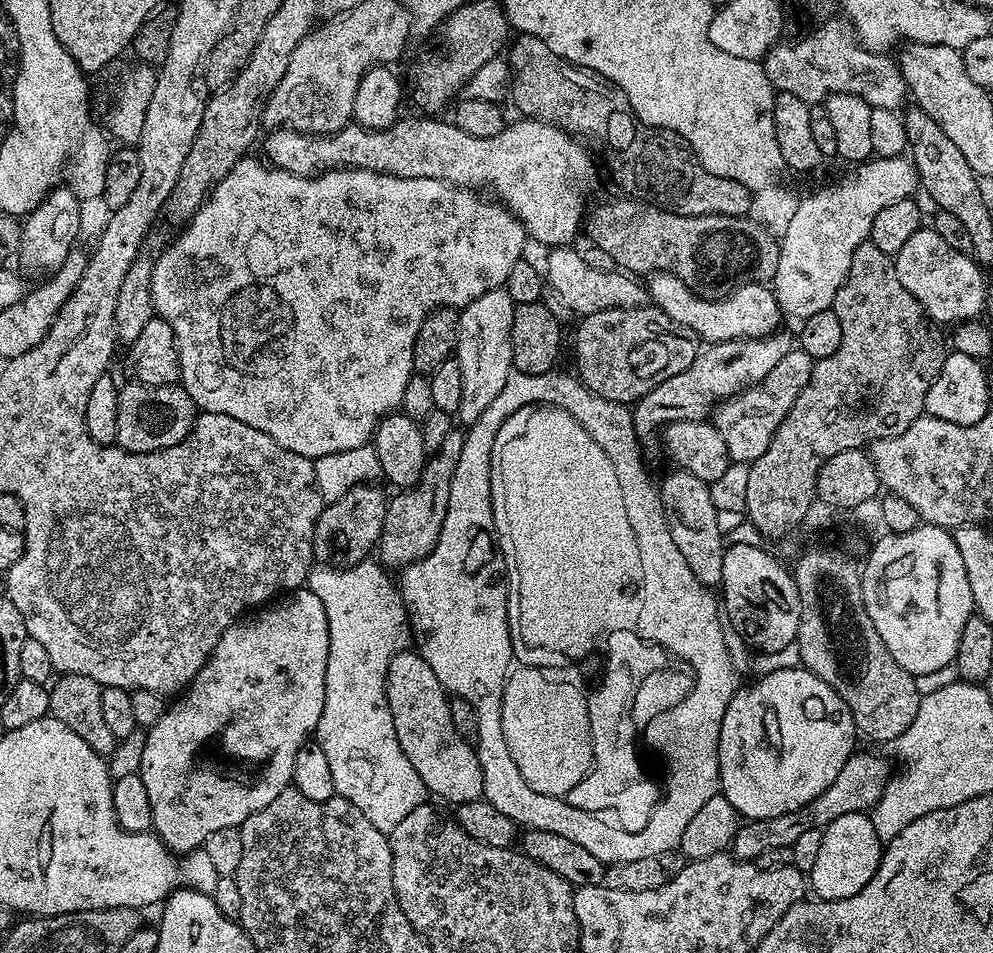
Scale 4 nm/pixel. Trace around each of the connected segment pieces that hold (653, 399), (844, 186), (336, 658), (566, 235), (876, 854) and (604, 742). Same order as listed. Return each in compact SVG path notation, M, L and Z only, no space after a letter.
M777 330L772 335L762 338L727 340L717 344L708 344L705 352L704 349L697 351L694 362L690 362L690 366L686 370L682 370L682 374L674 374L674 378L666 378L666 382L654 386L654 390L650 390L650 394L646 394L641 400L636 401L632 408L632 421L641 441L648 442L655 432L657 435L667 424L675 420L703 420L713 409L730 399L731 396L737 396L745 388L762 382L762 378L766 378L766 374L770 374L770 370L774 370L774 366L778 366L778 362L782 362L782 358L786 358L786 354L794 347L793 333L791 336L790 333L784 331Z
M876 156L861 163L857 172L844 176L837 182L836 188L820 188L801 199L794 219L786 226L786 234L779 237L780 257L778 270L770 282L776 294L776 301L785 317L793 316L796 322L810 318L810 314L819 314L831 308L846 274L850 270L850 258L854 258L854 250L870 237L870 226L885 206L890 202L898 202L915 197L918 192L918 175L911 159L904 156Z
M375 559L362 560L353 563L351 566L344 566L339 572L339 567L328 566L325 572L313 570L309 572L306 586L314 594L318 594L318 598L322 601L322 606L326 609L326 618L328 619L328 629L330 630L330 646L328 647L328 661L326 662L326 694L324 695L324 705L322 706L322 718L318 722L314 733L315 743L322 746L322 750L326 750L326 758L330 762L330 771L334 777L334 786L336 787L336 795L341 796L344 800L349 800L352 804L358 806L358 810L362 810L362 814L366 814L366 818L370 818L370 822L374 822L374 826L378 826L378 830L382 830L385 834L390 834L394 830L394 826L398 826L398 822L402 822L402 818L406 818L406 814L410 814L410 810L414 810L418 805L425 803L426 797L429 795L428 788L422 782L422 778L418 778L418 770L414 770L414 766L410 766L410 758L406 758L406 754L402 754L402 746L398 746L398 734L394 734L394 718L390 714L390 706L386 698L386 674L388 667L397 652L405 647L404 643L409 643L410 636L404 623L407 621L407 612L404 609L404 601L400 599L399 591L392 592L368 592L364 590L364 570L377 568L378 564Z
M401 118L395 124L391 124L389 128L382 130L370 130L369 128L361 128L359 124L349 123L347 128L333 132L330 136L311 136L308 132L295 132L292 128L277 128L267 133L266 139L263 141L263 155L275 167L286 170L292 174L299 176L314 176L322 172L329 171L333 168L365 168L366 170L374 170L375 172L388 172L391 176L398 178L434 178L441 180L447 184L454 184L457 188L471 188L473 190L484 190L484 187L493 188L497 192L499 203L503 204L512 215L519 218L520 223L524 225L524 231L529 237L532 236L540 244L548 244L547 246L568 246L573 243L572 239L576 235L581 235L582 225L586 220L586 207L584 208L584 195L592 188L592 183L596 180L596 168L592 165L592 156L583 148L581 141L573 136L570 132L564 132L558 126L547 124L541 120L529 120L527 118L516 118L516 121L505 123L504 129L498 134L494 134L494 138L474 138L474 134L466 134L466 130L458 130L458 126L449 122L444 118L420 118L424 120L407 120Z
M868 812L842 814L842 818L834 818L822 829L821 846L818 858L810 873L810 888L817 900L841 900L858 894L870 878L878 870L880 860L884 857L885 845L878 838L878 830L874 830L874 822Z
M620 629L608 633L608 657L604 660L604 673L600 685L587 693L590 738L593 744L592 769L584 780L578 782L566 795L570 806L614 821L621 832L641 832L650 822L650 814L660 801L662 788L644 773L636 754L636 739L641 739L642 729L634 724L634 702L642 682L650 682L650 676L662 672L682 674L680 692L686 690L686 678L694 678L687 667L674 670L674 662L666 662L669 652L660 644L652 644L641 638L633 629Z

